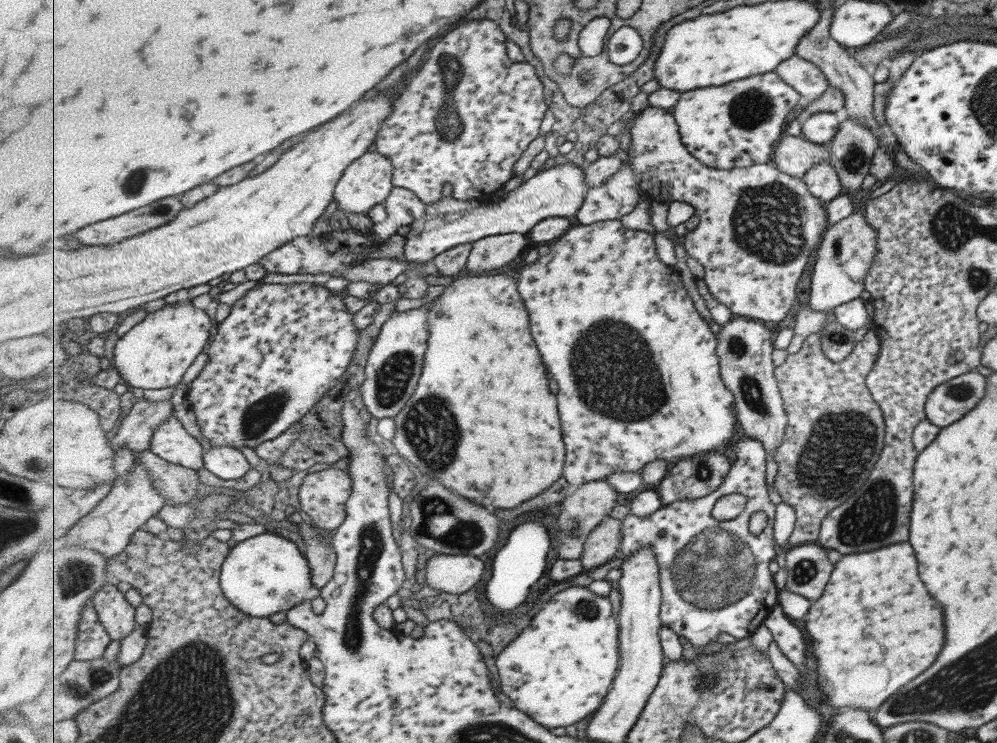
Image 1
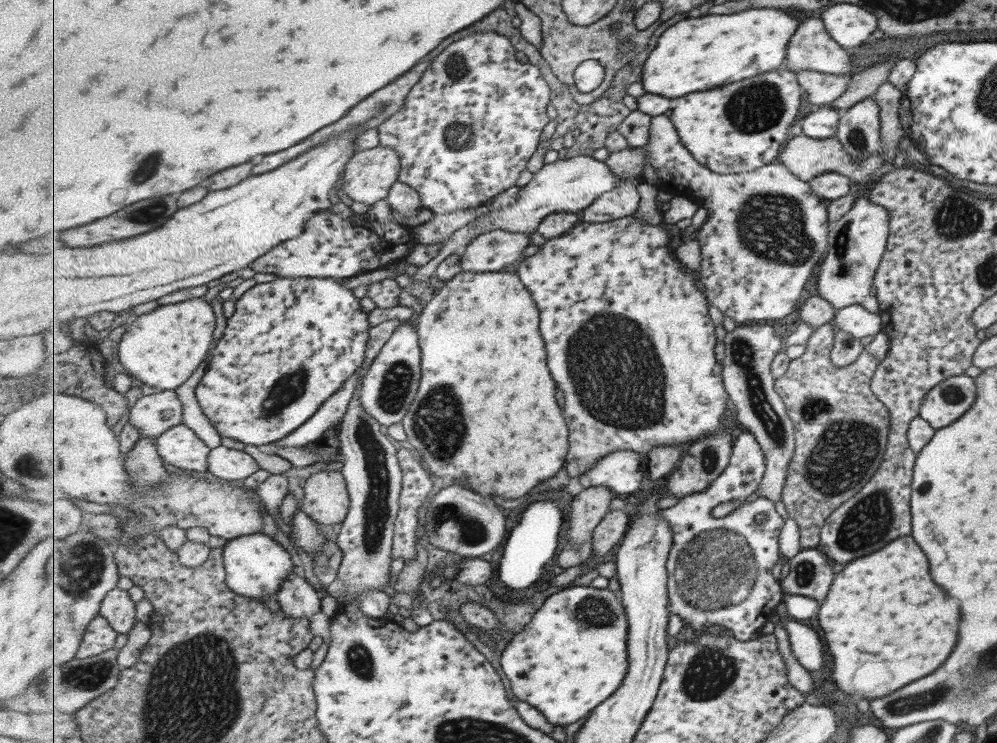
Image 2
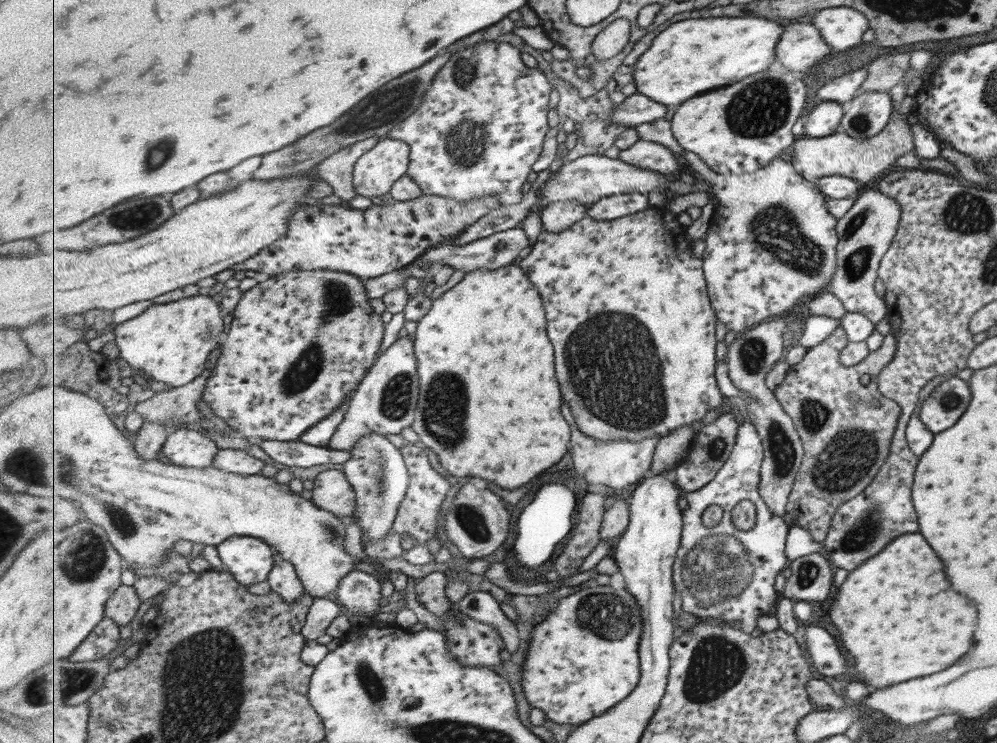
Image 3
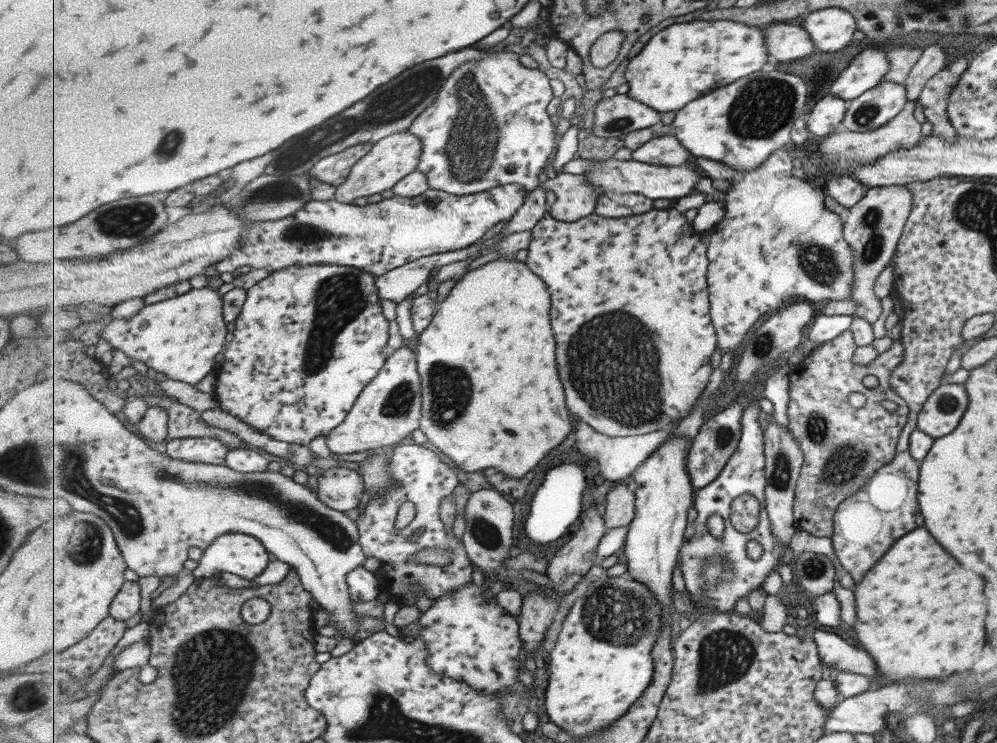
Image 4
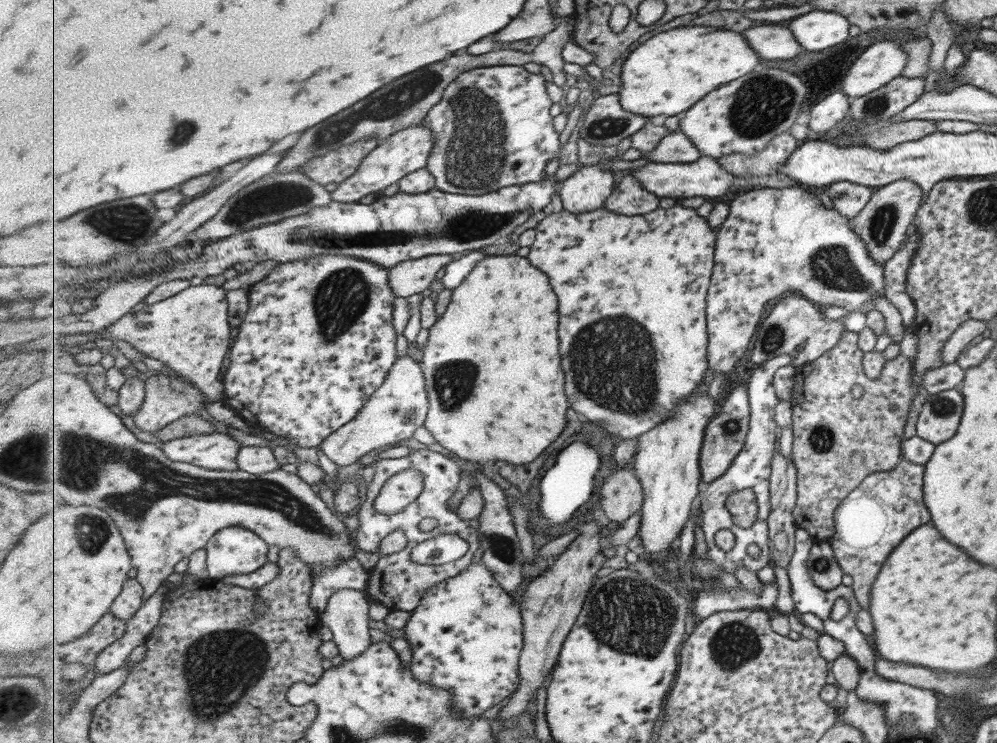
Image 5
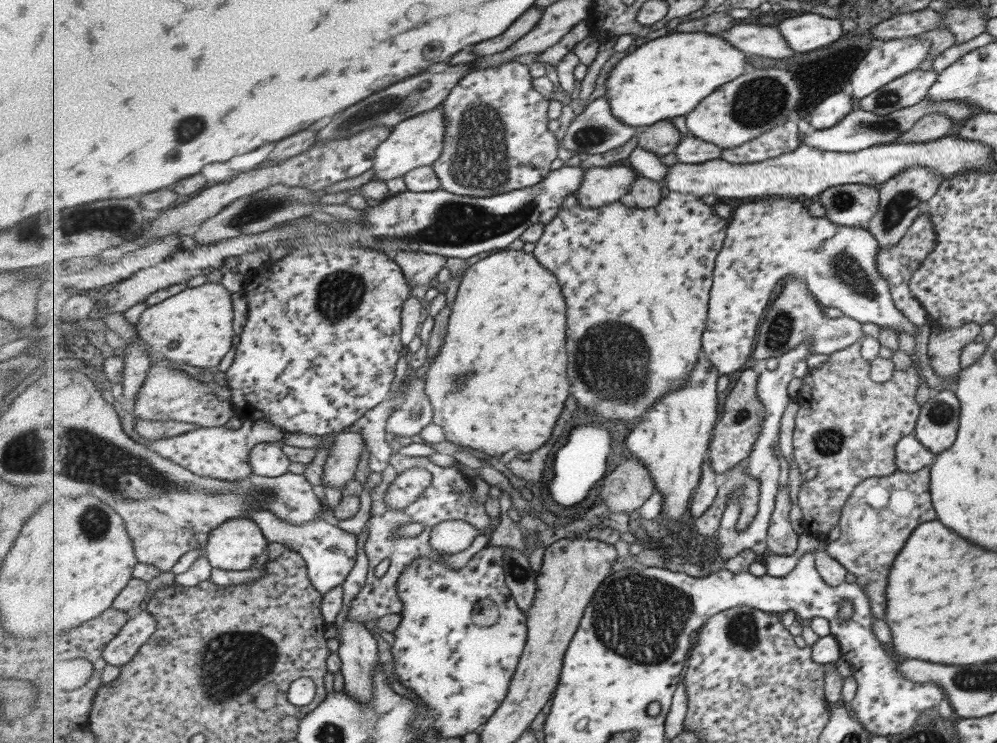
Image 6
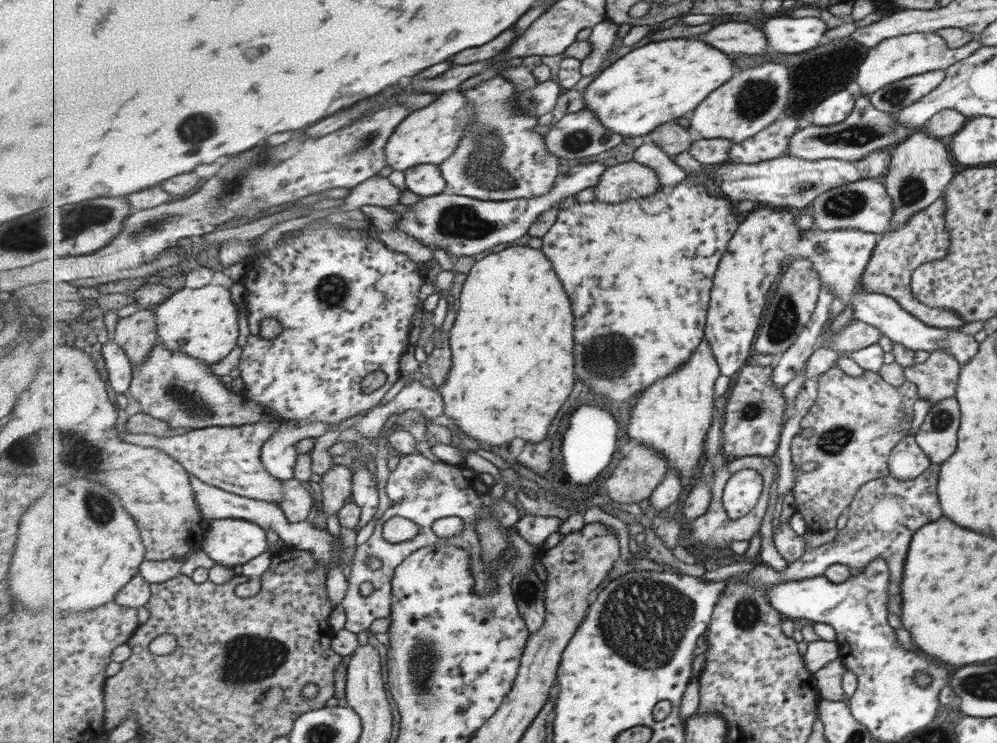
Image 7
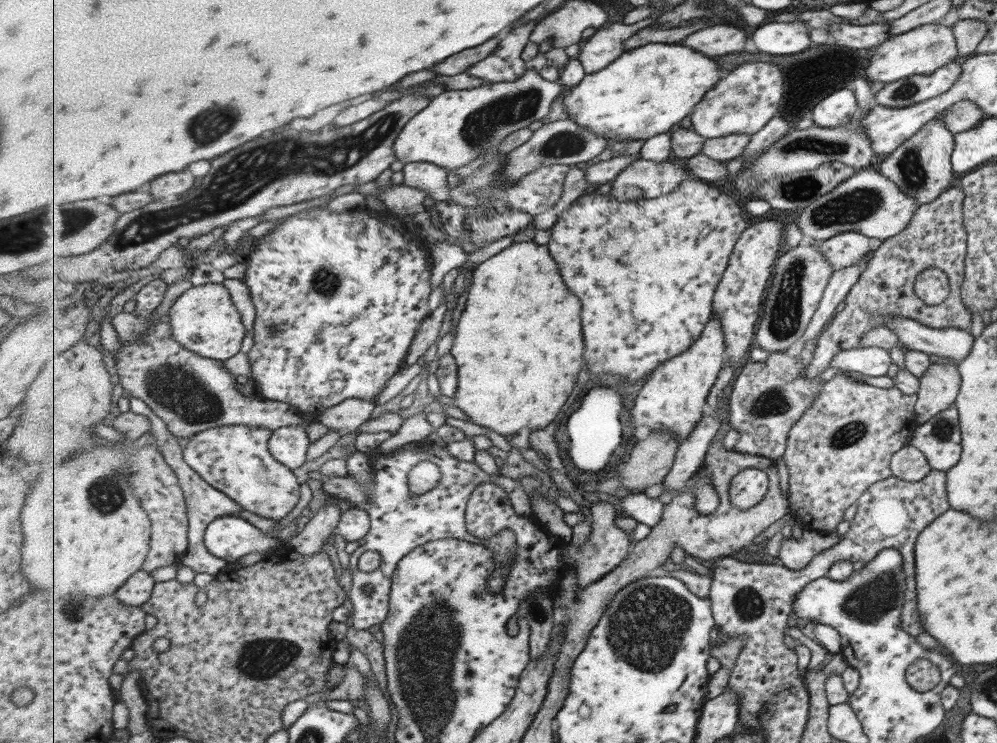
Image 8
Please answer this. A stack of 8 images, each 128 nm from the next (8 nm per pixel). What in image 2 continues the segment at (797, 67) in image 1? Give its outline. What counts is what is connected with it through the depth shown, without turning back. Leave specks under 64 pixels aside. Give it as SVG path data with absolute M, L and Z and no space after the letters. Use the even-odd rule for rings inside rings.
M813 70L797 72L797 78L803 90L807 92L810 104L827 105L846 92L852 75L823 74Z

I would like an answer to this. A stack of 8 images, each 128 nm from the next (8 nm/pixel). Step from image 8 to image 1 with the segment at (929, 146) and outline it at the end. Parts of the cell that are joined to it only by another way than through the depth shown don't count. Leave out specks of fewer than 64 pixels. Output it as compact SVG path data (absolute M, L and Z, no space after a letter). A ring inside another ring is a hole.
M851 213L827 228L815 254L810 278L809 308L823 312L860 299L861 292L865 290L865 278L869 273L871 260L877 252L875 240L877 231L871 225L867 225L866 218L858 213Z

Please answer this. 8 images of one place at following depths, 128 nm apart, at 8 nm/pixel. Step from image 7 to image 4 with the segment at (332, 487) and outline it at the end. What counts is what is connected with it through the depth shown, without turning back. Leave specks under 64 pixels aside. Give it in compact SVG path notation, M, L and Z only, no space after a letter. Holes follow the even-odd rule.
M406 346L396 350L378 377L359 396L346 420L327 438L333 454L363 453L375 448L400 444L422 424L422 378L418 371L418 356Z

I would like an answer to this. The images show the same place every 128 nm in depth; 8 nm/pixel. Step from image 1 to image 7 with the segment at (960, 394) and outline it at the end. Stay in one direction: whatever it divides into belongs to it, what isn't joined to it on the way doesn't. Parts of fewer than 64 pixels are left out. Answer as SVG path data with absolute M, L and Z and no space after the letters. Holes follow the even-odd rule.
M954 396L931 404L913 438L931 464L943 464L956 448L959 408Z

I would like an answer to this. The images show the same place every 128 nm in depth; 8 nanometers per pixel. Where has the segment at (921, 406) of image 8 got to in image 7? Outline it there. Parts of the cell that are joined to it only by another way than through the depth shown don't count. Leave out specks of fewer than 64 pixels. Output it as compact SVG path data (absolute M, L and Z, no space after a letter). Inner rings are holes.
M942 351L929 353L923 363L903 368L905 380L916 386L918 398L935 404L954 396L960 364Z

